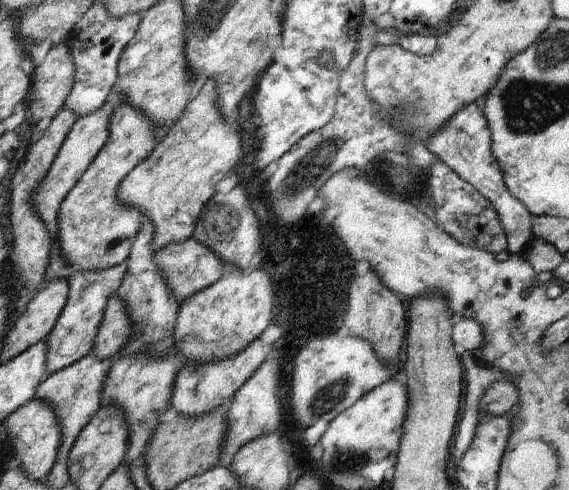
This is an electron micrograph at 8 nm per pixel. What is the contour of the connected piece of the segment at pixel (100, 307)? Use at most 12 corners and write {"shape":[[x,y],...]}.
{"shape":[[127,264],[78,271],[46,337],[47,373],[92,352]]}

